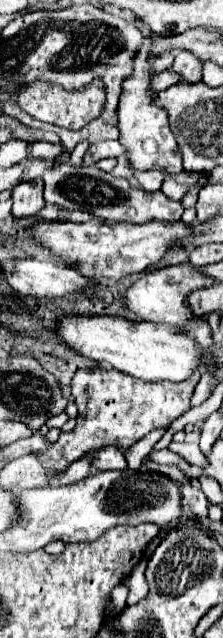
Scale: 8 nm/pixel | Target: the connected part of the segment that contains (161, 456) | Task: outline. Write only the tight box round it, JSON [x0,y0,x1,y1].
[149,448,193,478]

